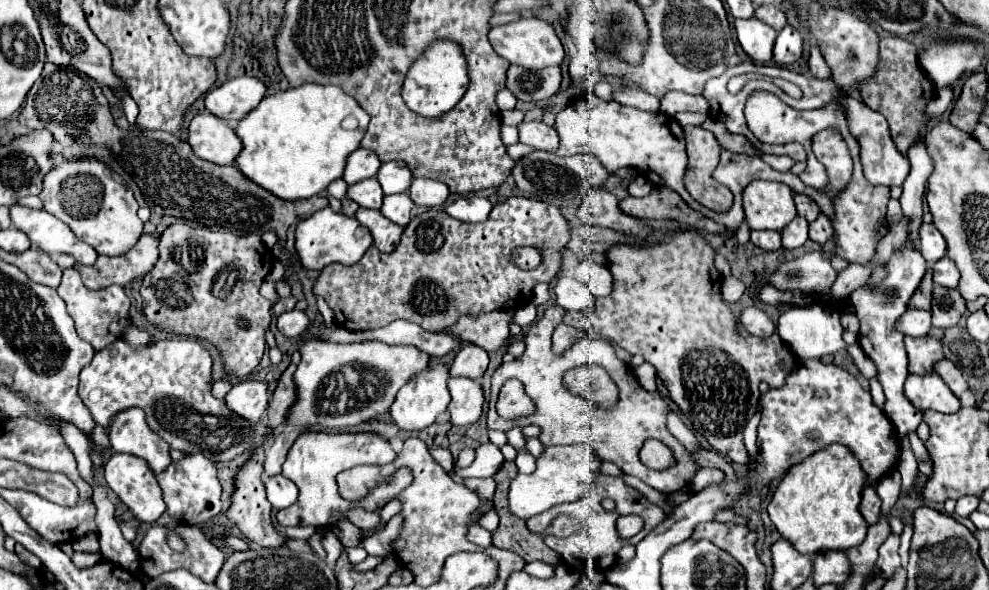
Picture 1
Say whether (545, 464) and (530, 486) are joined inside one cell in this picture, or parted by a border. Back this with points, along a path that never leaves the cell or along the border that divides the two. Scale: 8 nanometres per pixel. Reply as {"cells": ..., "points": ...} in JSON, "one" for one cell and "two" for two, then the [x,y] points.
{"cells":"one","points":[[536,477]]}

